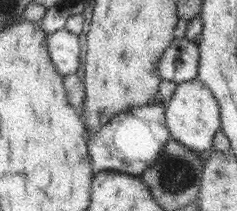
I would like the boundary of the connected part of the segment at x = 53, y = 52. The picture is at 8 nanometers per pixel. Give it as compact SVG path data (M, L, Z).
M64 28L55 30L53 34L46 37L47 52L53 68L61 76L77 72L81 46L77 35L69 33Z

